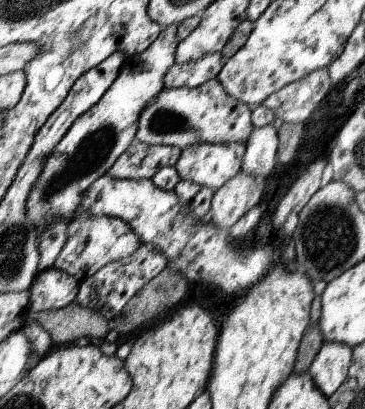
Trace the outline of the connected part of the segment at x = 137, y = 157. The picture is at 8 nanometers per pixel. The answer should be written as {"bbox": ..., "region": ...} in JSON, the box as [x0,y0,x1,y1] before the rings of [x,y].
{"bbox":[107,140,181,180],"region":[[[135,140],[118,156],[107,174],[121,180],[150,179],[160,168],[175,166],[180,154],[181,149],[176,146],[143,144]]]}

